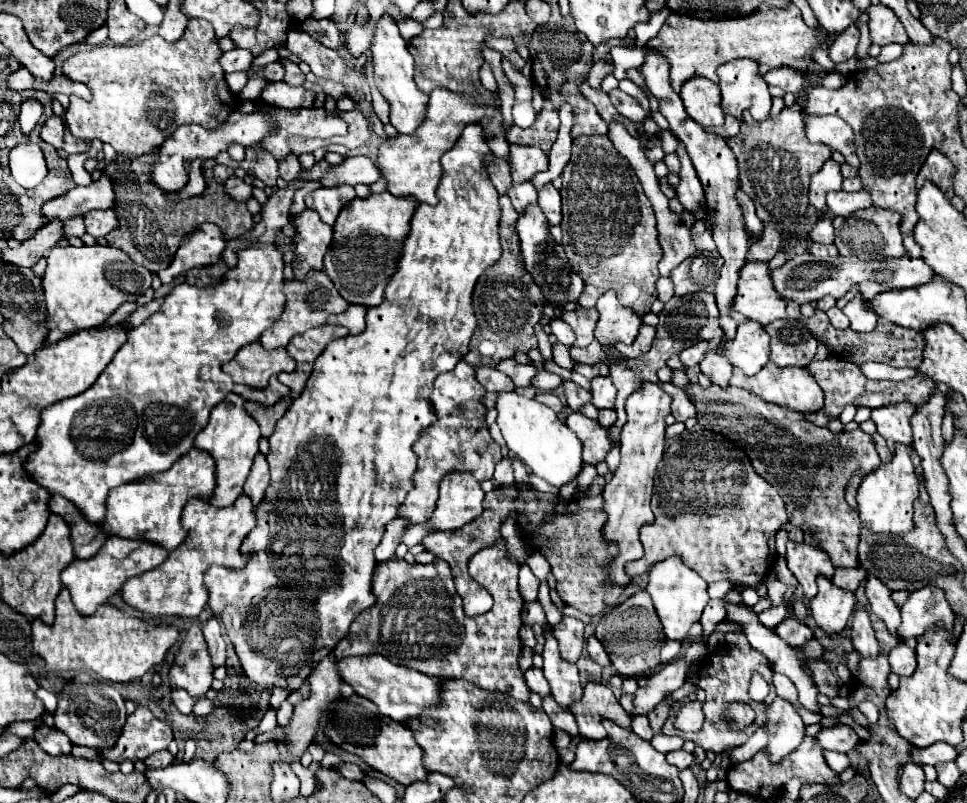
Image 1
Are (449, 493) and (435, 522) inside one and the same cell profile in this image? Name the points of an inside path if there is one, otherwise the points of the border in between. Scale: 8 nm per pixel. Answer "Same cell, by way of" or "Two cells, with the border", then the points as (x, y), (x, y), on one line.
Same cell, by way of (448, 505)

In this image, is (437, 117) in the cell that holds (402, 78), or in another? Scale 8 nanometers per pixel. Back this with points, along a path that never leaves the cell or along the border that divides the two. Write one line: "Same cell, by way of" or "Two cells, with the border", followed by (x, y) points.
Two cells, with the border (399, 134), (413, 134), (420, 127), (421, 121), (424, 121), (425, 113), (427, 113), (429, 95)

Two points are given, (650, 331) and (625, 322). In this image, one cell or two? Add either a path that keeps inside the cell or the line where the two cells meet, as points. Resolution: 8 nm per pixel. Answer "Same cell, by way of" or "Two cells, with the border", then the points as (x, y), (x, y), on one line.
Two cells, with the border (614, 347), (615, 343), (619, 342), (625, 345), (632, 344), (638, 335), (640, 326), (643, 324)

